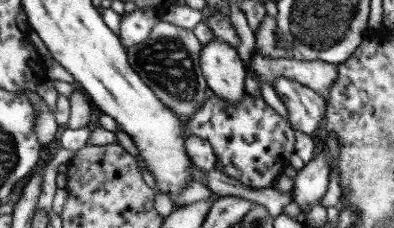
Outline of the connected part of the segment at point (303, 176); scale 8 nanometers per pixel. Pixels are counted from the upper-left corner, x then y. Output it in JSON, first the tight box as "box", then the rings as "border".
{"box":[293,151,331,211],"border":[[[327,151],[319,153],[308,164],[305,164],[303,168],[296,174],[296,179],[293,183],[293,201],[298,204],[302,211],[302,208],[306,206],[310,210],[310,204],[318,204],[318,200],[321,200],[324,196],[329,185],[329,174],[331,173],[330,156]]]}

